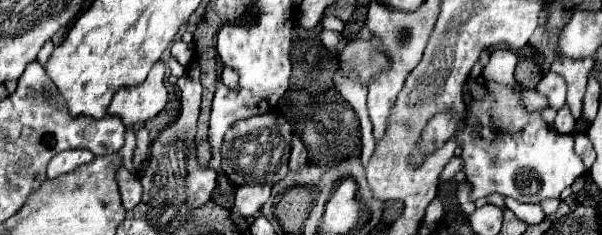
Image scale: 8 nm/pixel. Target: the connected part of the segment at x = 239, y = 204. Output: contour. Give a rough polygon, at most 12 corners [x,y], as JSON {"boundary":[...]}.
{"boundary":[[242,185],[234,211],[254,217],[270,197],[270,185]]}

